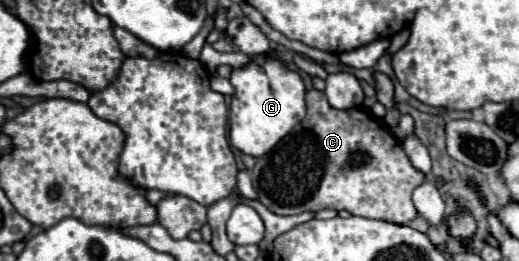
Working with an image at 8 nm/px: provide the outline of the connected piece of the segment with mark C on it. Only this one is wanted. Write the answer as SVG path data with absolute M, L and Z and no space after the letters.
M309 90L305 100L307 116L269 154L257 158L257 164L251 170L251 180L259 202L279 216L333 208L337 212L345 210L353 216L391 220L397 224L407 224L413 220L417 216L417 210L411 202L411 192L425 178L415 170L409 156L401 148L401 142L393 138L387 128L377 124L365 110L335 110L319 90Z

